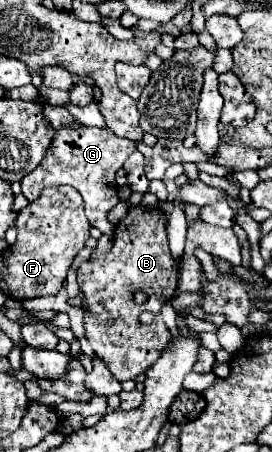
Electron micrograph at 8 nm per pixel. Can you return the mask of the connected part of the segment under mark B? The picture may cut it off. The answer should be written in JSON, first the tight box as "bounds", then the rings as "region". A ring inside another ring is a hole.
{"bounds":[76,201,180,381],"region":[[[130,201],[126,205],[128,213],[116,225],[110,253],[102,259],[84,261],[76,271],[78,285],[88,299],[88,311],[84,315],[86,337],[94,353],[118,381],[136,379],[140,373],[146,373],[170,342],[171,333],[160,317],[160,309],[168,301],[166,293],[172,293],[172,287],[176,287],[180,271],[180,259],[172,257],[168,249],[168,219],[164,211],[130,205]],[[138,289],[148,293],[146,311],[154,313],[148,325],[138,325],[138,305],[132,301]]]}

